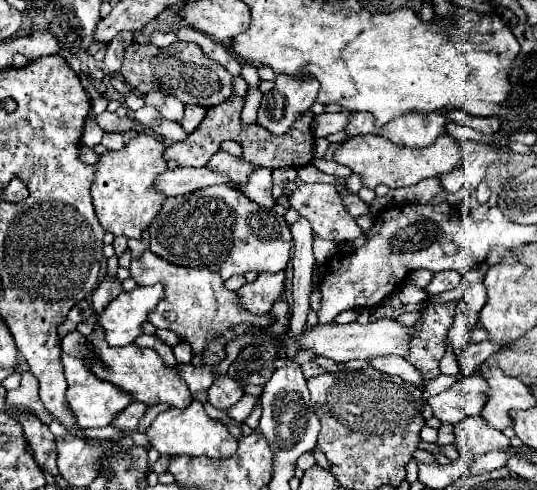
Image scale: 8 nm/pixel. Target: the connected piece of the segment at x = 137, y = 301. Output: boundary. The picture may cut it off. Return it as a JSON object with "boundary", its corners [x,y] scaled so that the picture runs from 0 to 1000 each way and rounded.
{"boundary":[[[298,580],[257,584],[246,596],[227,596],[223,604],[216,604],[182,641],[179,657],[194,673],[194,694],[201,698],[201,706],[246,702],[250,690],[264,682],[272,641],[291,629],[302,608],[305,588]]]}

